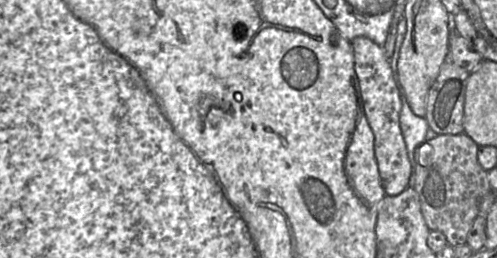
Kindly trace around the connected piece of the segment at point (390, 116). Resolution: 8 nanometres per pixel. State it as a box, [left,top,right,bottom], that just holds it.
[350,36,411,196]

